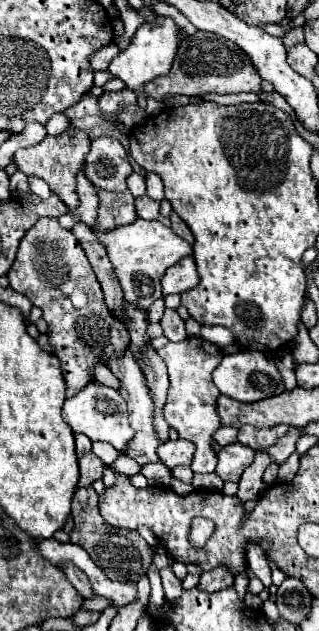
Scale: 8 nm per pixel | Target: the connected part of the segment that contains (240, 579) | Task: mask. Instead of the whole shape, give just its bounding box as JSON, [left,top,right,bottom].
[233,571,249,600]

